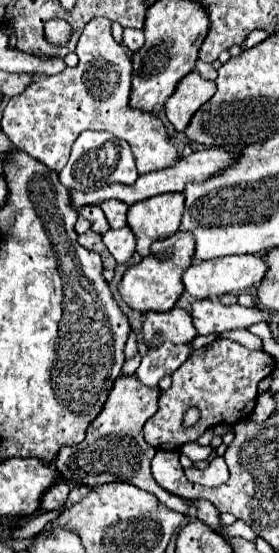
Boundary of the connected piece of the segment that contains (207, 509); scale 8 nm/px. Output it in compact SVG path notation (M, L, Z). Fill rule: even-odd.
M120 376L108 394L104 410L90 422L86 438L74 446L62 446L54 466L58 474L64 478L64 482L68 482L70 486L96 488L108 482L128 482L146 492L152 492L170 510L176 510L184 516L194 516L204 524L208 524L212 530L216 530L220 526L220 520L218 520L218 510L212 502L186 500L176 494L170 494L168 490L158 486L158 482L150 472L150 462L156 454L156 448L144 440L142 426L152 414L156 414L158 396L160 390L148 390L148 386L140 386L140 382L136 382L136 376Z

